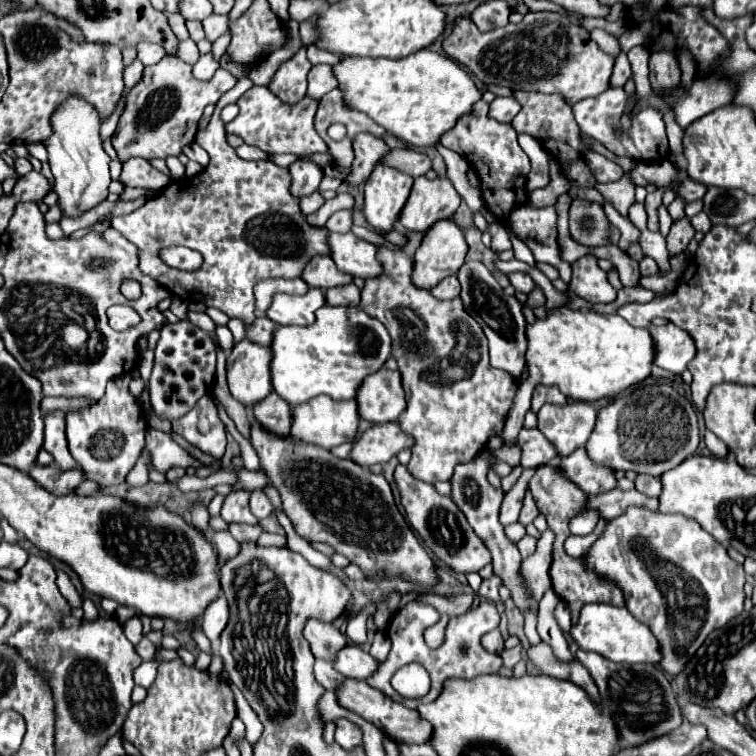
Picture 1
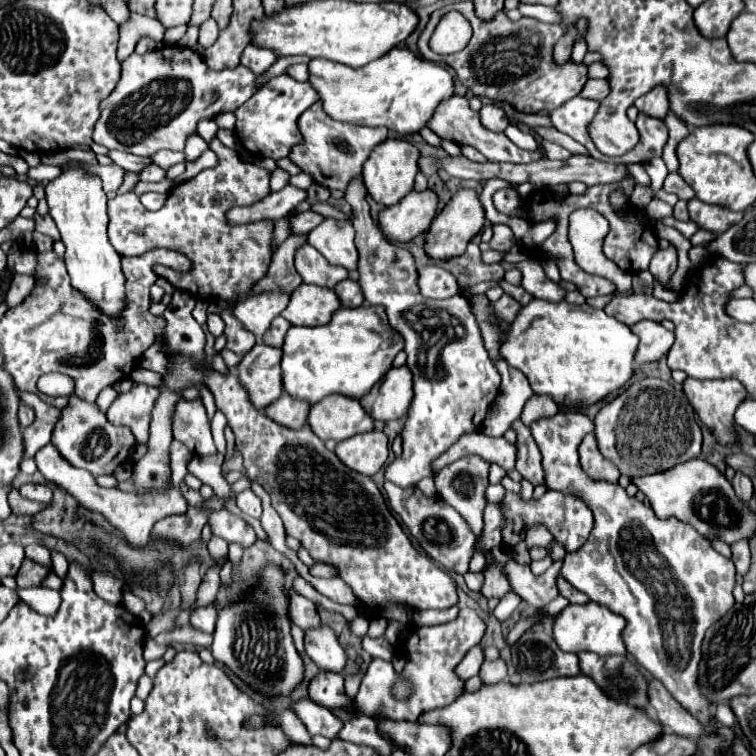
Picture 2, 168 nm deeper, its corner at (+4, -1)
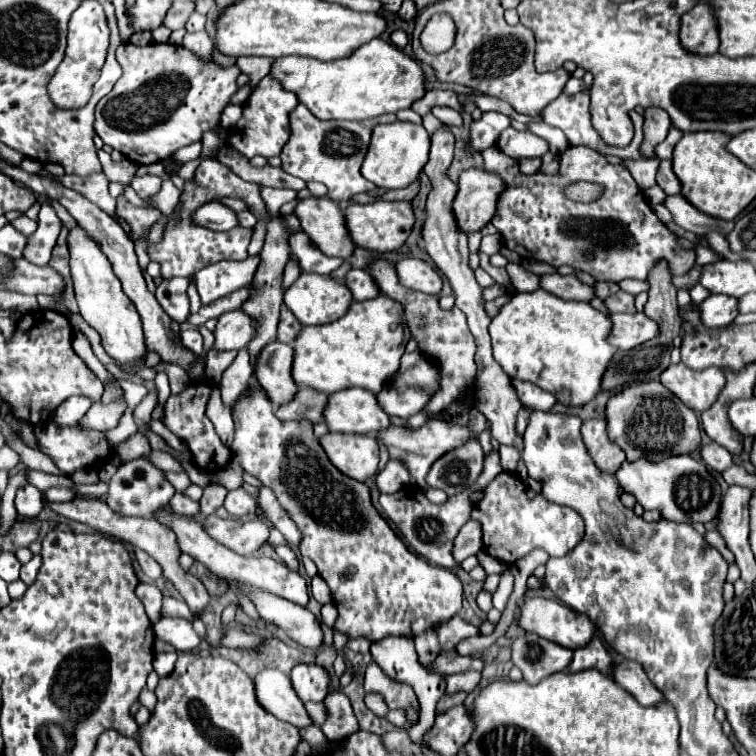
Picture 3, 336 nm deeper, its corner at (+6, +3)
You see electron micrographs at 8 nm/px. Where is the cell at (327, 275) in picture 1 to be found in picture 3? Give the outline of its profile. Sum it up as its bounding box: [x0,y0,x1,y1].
[289,232,343,274]

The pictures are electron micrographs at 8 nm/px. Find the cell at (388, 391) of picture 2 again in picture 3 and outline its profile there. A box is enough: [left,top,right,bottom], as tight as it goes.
[377,350,439,418]

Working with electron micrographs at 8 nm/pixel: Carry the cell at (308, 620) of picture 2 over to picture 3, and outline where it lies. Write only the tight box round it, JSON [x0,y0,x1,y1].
[153,504,309,606]

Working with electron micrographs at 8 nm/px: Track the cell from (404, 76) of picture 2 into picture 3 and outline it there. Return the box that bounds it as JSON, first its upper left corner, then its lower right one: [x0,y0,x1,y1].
[269,38,425,120]

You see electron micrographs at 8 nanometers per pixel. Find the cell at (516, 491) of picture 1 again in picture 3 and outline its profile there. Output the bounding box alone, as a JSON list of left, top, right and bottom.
[453,520,481,566]

